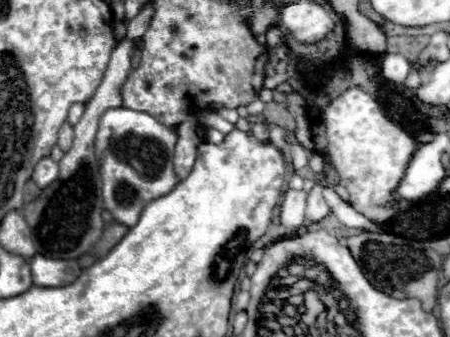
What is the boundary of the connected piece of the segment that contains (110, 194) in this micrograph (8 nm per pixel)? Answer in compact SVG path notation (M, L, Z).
M129 108L107 110L99 120L95 138L95 156L103 178L103 202L105 210L121 224L135 226L143 208L177 186L173 174L173 148L175 134L167 126L159 124L147 112L135 112Z

